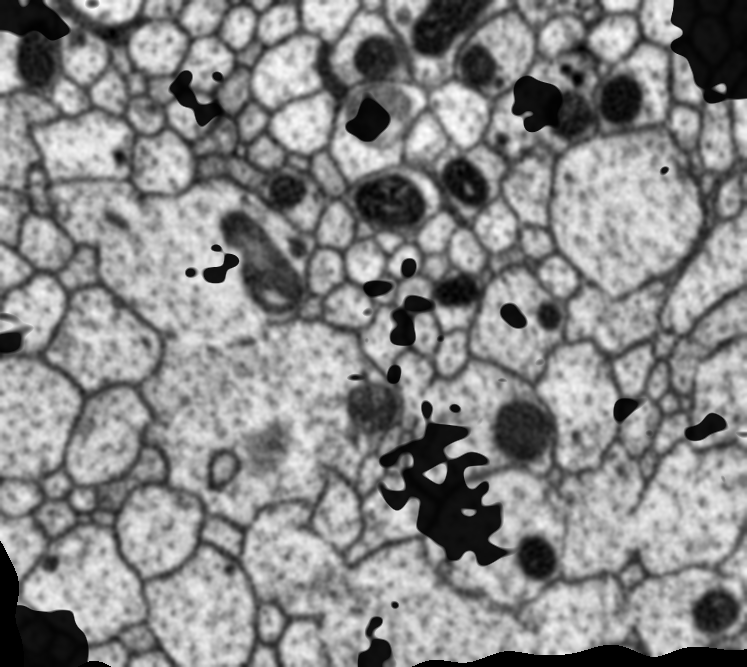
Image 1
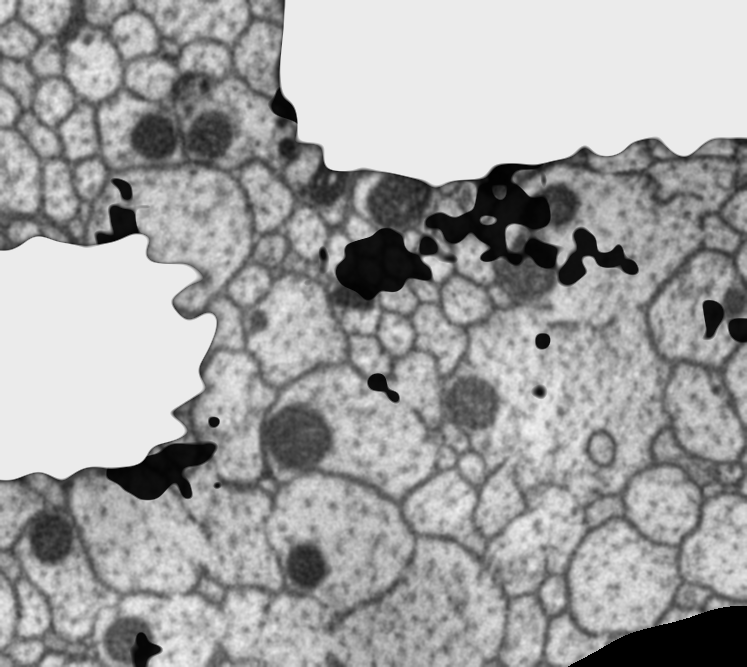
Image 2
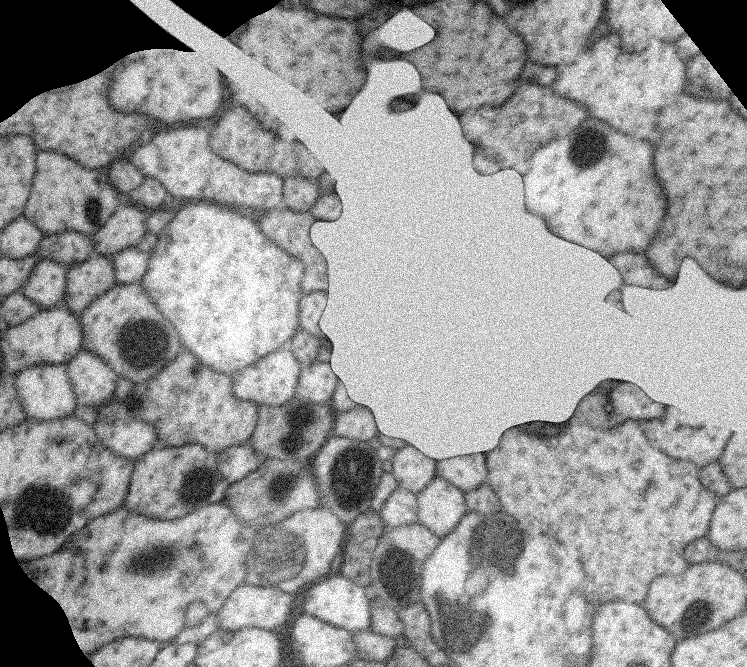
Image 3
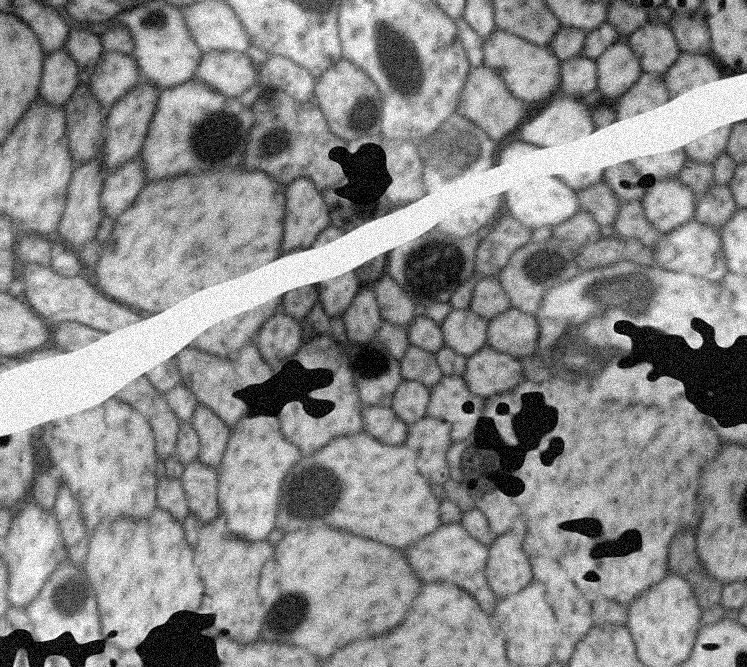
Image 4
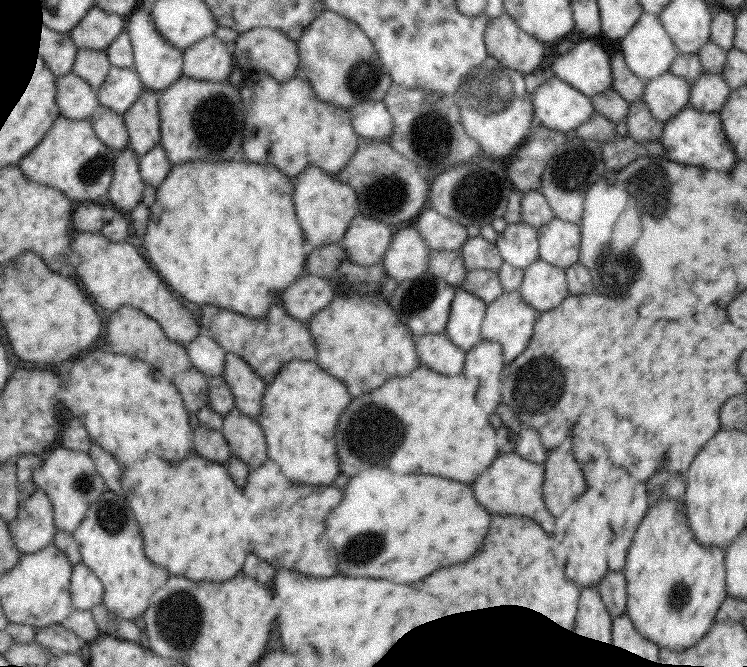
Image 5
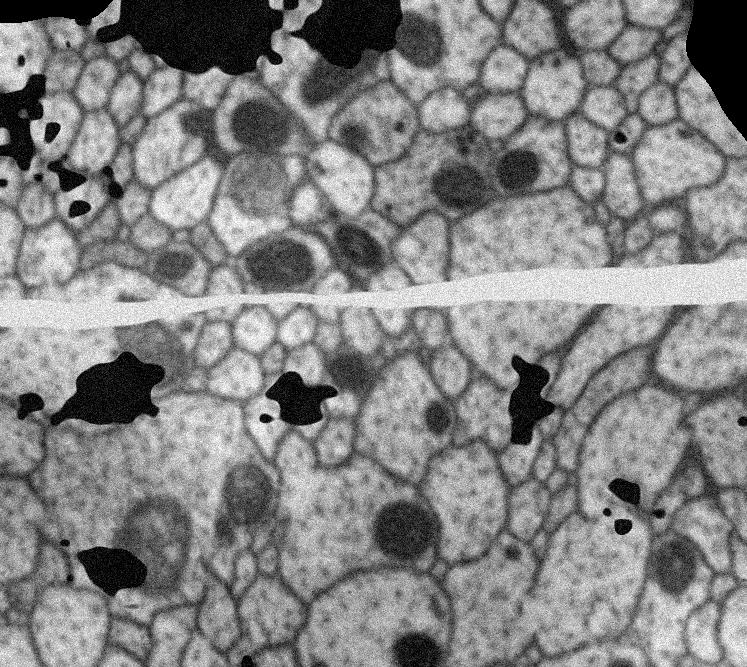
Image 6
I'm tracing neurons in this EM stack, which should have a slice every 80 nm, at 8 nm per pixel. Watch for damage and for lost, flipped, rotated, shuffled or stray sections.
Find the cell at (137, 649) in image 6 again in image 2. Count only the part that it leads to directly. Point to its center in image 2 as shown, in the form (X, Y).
(607, 508)

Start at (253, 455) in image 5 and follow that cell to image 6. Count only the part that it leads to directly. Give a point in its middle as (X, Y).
(528, 503)

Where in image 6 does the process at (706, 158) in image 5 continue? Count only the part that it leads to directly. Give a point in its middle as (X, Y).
(47, 257)

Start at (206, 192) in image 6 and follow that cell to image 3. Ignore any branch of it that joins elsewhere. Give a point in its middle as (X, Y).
(338, 601)

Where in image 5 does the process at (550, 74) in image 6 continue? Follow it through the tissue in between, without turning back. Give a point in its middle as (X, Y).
(161, 65)

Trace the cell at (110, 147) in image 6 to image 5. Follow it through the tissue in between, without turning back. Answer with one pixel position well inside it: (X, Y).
(647, 50)

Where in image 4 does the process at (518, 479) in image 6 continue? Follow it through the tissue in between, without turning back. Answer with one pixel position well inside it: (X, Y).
(214, 436)

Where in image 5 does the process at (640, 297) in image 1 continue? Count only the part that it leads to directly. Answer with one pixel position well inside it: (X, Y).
(267, 344)

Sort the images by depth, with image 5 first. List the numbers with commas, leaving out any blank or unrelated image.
5, 3, 4, 2, 1, 6

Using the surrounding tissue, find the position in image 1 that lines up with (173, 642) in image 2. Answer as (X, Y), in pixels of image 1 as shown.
(669, 621)

